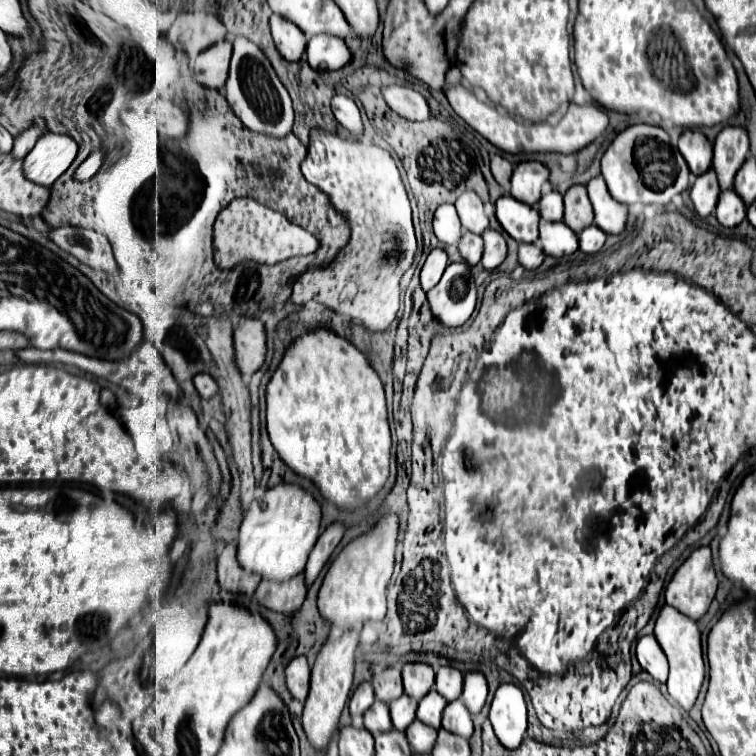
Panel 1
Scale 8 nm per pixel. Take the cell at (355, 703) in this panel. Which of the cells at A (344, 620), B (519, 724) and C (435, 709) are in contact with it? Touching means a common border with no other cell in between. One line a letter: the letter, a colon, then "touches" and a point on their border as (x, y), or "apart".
A: apart
B: apart
C: apart

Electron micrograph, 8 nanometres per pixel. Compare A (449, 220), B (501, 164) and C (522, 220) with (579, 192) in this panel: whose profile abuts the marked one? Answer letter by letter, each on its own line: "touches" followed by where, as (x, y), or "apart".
A: apart
B: apart
C: apart

